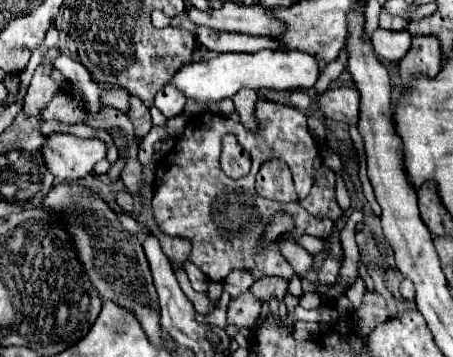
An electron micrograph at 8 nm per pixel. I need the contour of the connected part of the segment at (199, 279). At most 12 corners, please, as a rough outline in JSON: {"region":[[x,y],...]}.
{"region":[[186,260],[184,270],[196,292],[207,292],[210,281]]}

